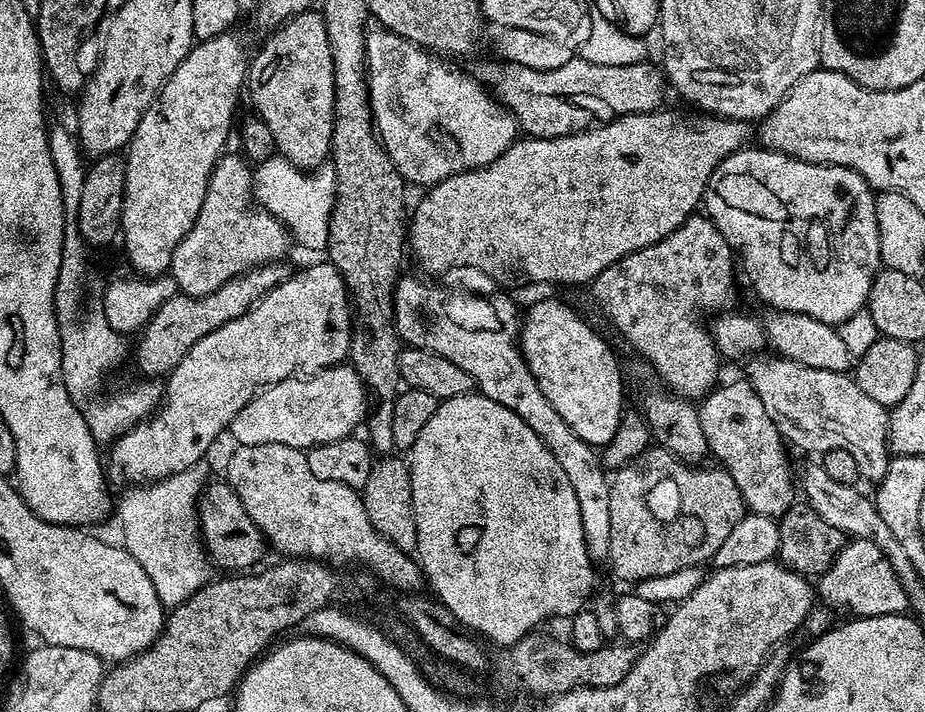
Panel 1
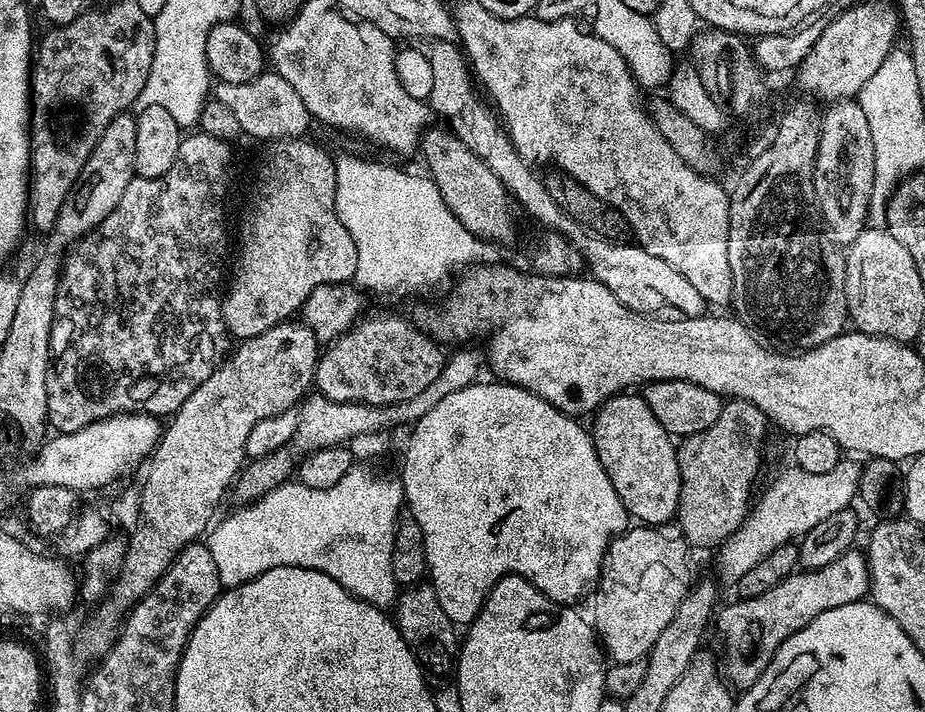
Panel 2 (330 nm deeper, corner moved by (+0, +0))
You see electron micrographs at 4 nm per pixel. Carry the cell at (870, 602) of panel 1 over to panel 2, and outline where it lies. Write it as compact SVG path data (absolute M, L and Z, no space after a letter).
M850 550L842 554L837 560L830 562L830 566L797 570L782 582L778 582L778 586L766 590L766 594L758 594L758 598L749 600L736 598L733 604L728 604L725 608L723 605L719 609L714 620L714 628L715 631L716 628L720 631L720 640L724 643L724 656L728 659L725 664L723 661L722 672L733 689L743 690L754 686L754 682L764 673L766 666L782 646L782 642L798 634L798 630L802 630L802 626L818 618L818 614L826 610L834 610L834 606L846 606L850 602L858 602L869 595L868 557L863 551L856 551Z

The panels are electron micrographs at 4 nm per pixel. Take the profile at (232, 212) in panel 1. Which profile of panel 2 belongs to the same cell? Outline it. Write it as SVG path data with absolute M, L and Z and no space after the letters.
M308 138L281 140L279 143L278 150L274 152L274 163L268 172L268 196L263 199L261 217L258 224L249 233L248 239L244 241L243 260L240 264L239 275L236 276L235 288L233 288L232 296L229 296L228 305L223 308L224 325L228 327L229 333L237 341L249 340L266 330L270 330L276 324L285 323L289 318L295 317L292 316L295 312L297 315L303 309L306 298L310 298L310 294L318 286L349 283L358 270L358 249L354 246L354 238L350 238L350 230L346 230L346 226L342 226L342 222L336 213L336 162L333 153L330 154L326 149L311 144Z

